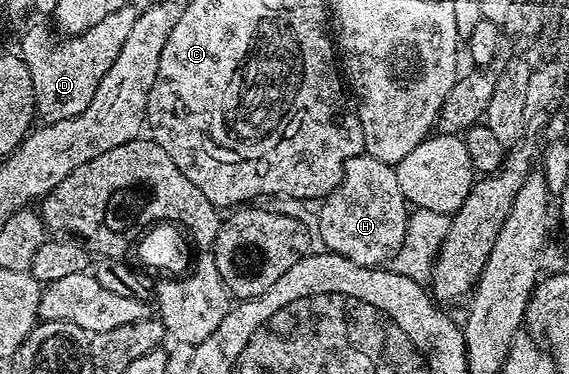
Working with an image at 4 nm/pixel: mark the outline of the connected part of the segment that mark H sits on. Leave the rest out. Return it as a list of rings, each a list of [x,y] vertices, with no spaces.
[[[369,154],[348,161],[339,188],[322,200],[320,207],[317,229],[323,233],[326,250],[362,267],[382,268],[405,241],[409,204],[397,185],[395,168]]]

